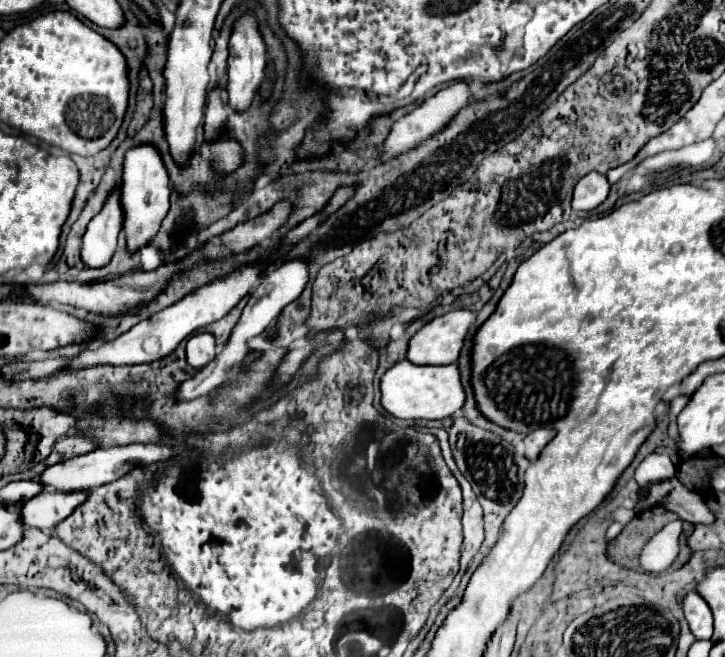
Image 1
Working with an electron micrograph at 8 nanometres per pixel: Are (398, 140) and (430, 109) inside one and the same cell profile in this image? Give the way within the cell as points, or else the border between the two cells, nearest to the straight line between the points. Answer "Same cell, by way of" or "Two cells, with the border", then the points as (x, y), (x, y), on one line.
Same cell, by way of (420, 135)

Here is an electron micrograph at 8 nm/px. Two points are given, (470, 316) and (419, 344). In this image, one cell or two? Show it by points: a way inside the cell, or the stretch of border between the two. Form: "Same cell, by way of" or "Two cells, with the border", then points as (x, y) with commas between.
Same cell, by way of (444, 331)

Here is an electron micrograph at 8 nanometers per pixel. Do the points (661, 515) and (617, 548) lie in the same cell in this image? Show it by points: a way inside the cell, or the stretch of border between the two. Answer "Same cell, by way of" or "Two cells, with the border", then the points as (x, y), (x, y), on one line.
Same cell, by way of (640, 528)

